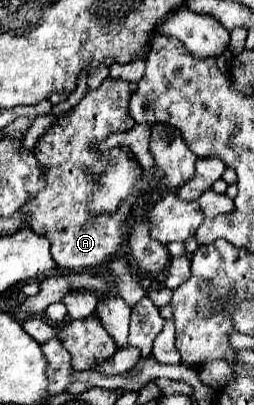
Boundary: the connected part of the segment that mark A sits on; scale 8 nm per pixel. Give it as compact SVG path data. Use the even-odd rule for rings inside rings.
M104 81L98 89L90 91L72 111L58 117L58 123L34 147L34 155L46 171L46 187L30 199L22 211L30 213L30 223L40 235L48 235L52 243L52 257L64 269L88 269L106 263L124 241L126 217L132 199L114 215L94 217L88 211L88 199L94 189L96 173L102 163L96 161L96 145L116 131L128 131L136 121L128 113L130 89L126 81Z

